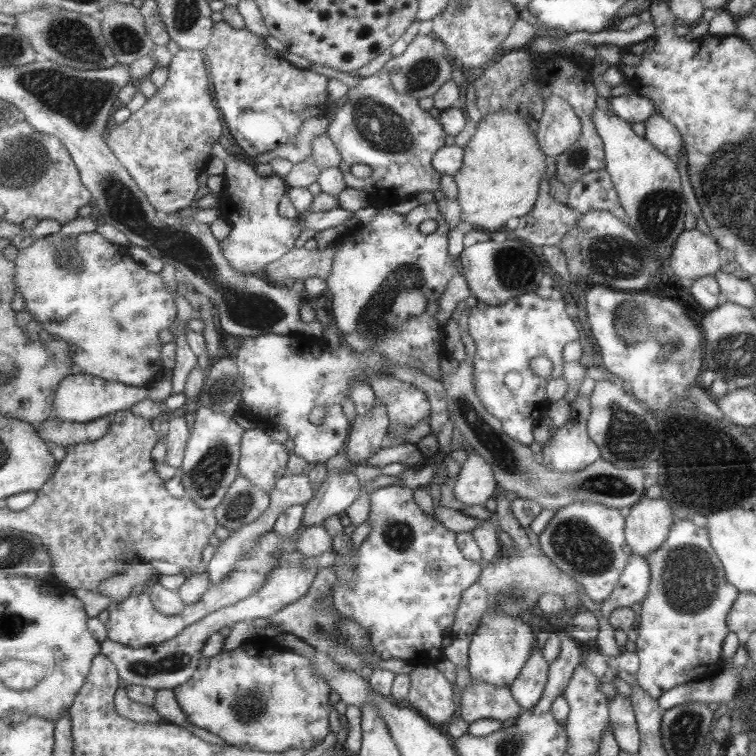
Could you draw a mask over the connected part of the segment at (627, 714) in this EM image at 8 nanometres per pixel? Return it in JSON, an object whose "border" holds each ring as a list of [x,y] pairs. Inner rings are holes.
{"border":[[[617,694],[609,699],[608,706],[611,726],[620,750],[630,754],[639,753],[641,736],[631,699]]]}

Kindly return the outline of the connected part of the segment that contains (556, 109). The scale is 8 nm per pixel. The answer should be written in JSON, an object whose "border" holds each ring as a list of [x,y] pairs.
{"border":[[[550,96],[544,102],[535,136],[542,152],[556,158],[578,140],[582,133],[582,122],[574,108],[561,97]]]}

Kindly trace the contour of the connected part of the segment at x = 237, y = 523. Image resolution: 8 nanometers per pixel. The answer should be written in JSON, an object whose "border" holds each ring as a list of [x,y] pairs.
{"border":[[[240,474],[229,495],[216,509],[216,515],[219,524],[237,531],[262,518],[270,510],[272,502],[272,495],[265,488],[254,485],[254,481]]]}

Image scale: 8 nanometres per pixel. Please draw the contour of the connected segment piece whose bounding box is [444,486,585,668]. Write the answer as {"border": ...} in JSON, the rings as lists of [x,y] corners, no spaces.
{"border":[[[498,486],[497,512],[494,517],[498,520],[498,529],[501,532],[507,532],[512,537],[514,546],[507,549],[502,562],[490,563],[485,568],[483,567],[477,583],[461,596],[456,622],[449,634],[452,644],[444,648],[445,658],[450,659],[458,667],[469,668],[469,644],[473,642],[473,636],[486,613],[500,610],[512,617],[527,620],[535,606],[538,605],[540,596],[546,593],[556,593],[565,599],[569,594],[578,597],[579,593],[585,592],[585,590],[577,590],[582,586],[576,583],[570,574],[560,570],[541,549],[534,546],[534,538],[531,533],[518,522],[514,513],[510,511],[511,500],[506,497],[506,491]]]}

